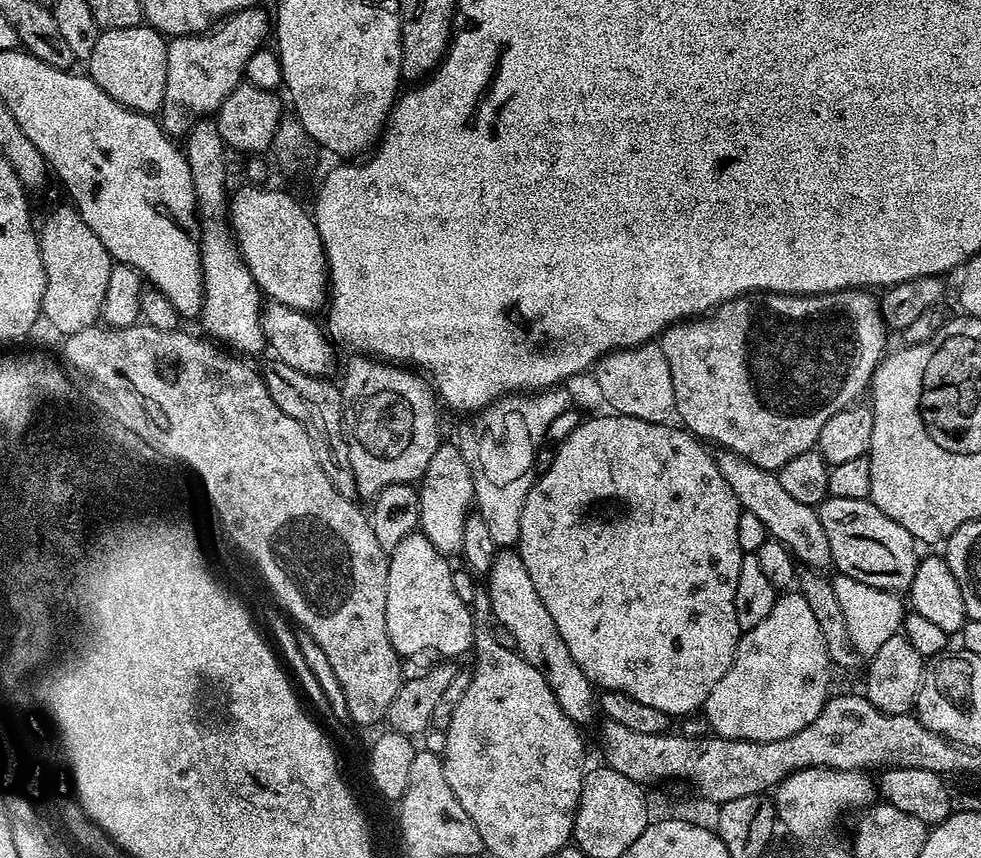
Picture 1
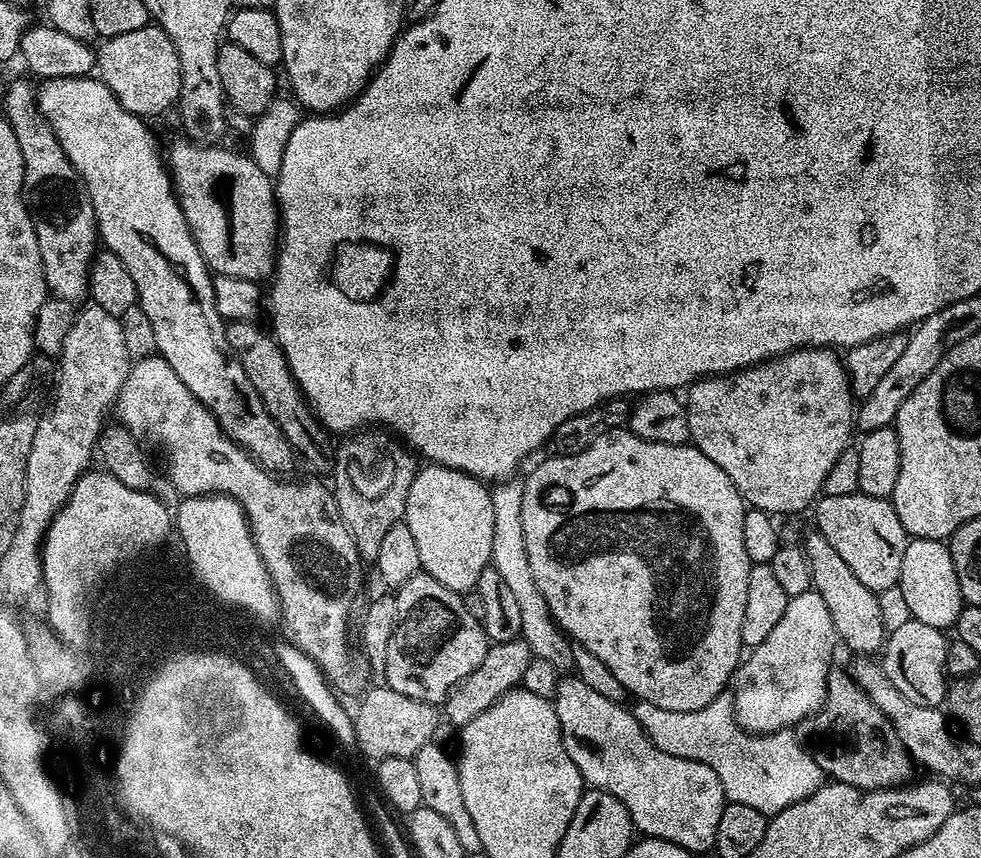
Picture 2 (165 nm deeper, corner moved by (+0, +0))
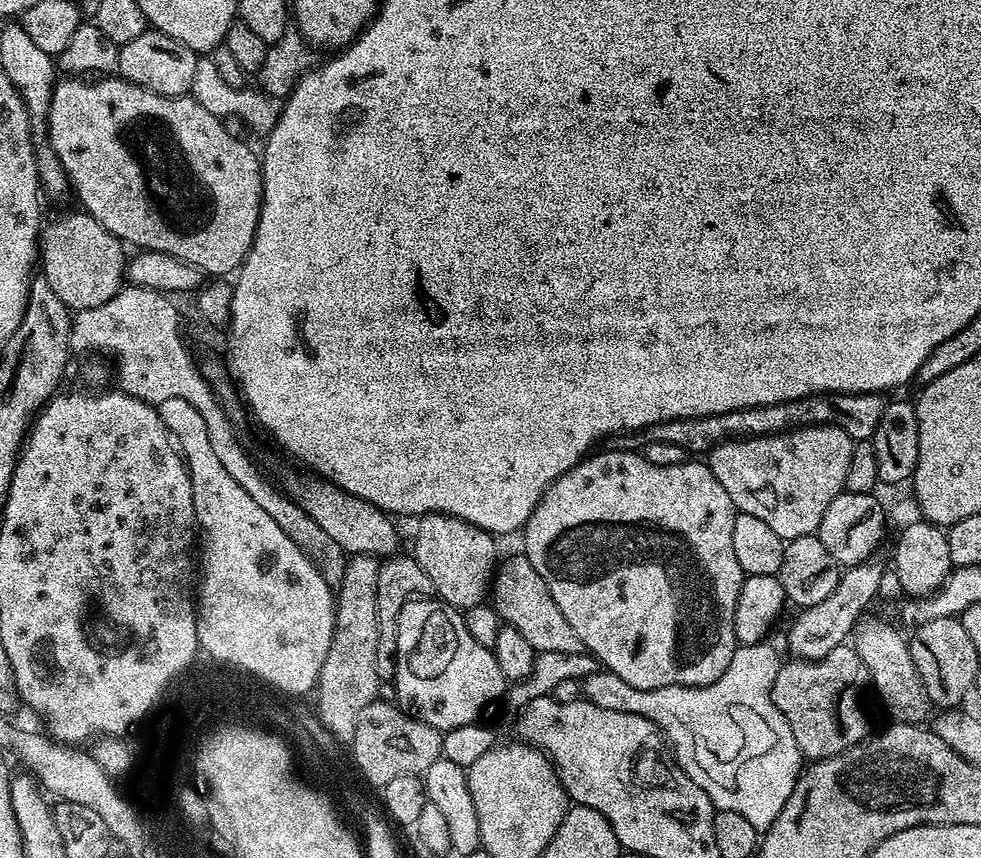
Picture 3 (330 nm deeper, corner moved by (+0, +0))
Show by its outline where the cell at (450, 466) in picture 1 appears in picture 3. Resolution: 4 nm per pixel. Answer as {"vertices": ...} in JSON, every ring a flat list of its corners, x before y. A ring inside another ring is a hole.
{"vertices":[[432,513,421,517,412,555,435,586,435,595,461,610,483,603,495,573,495,537,464,520]]}

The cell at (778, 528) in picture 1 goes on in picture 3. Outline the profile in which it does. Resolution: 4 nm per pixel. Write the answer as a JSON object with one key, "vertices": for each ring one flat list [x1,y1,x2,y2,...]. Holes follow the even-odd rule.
{"vertices":[[864,614,856,621,850,643,856,649,858,658,862,658,871,687,876,687,885,710,892,715,891,719,902,724,923,725,929,719,928,711,933,711,934,705,924,693,920,675,910,658,908,640,900,637,899,632,891,628,886,621,872,615]]}

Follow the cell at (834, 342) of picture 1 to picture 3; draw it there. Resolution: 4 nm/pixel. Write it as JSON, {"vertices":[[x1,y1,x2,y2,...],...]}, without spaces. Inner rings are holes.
{"vertices":[[812,424,808,428,793,428,790,432,779,432,773,436,749,436,738,440,725,440,707,453,708,468,722,482,730,502,737,512,754,514,766,522,774,534,784,541,811,536,819,529,826,506,834,502,839,492,845,491,846,470,850,470,850,458,854,442,850,434,833,424]]}

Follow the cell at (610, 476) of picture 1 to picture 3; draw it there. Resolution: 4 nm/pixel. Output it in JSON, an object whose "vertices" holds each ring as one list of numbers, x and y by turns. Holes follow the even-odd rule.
{"vertices":[[597,451,581,460,565,476,558,477,556,483,544,493,540,505,524,523,523,555,527,556,530,566,534,566,538,574,542,574,542,582,550,586,550,598,558,602,558,610,562,610,566,622,570,622,574,634,582,638,585,649,607,671,618,674,618,678,622,678,626,686,638,686,638,690,658,690,662,686,701,688,710,682,718,682,718,678,726,674,726,666,730,666,730,658,738,647,734,634,734,602,738,600,738,590,745,577,742,566,738,566,738,558,734,555,734,518,737,511,730,502,730,494,726,494,722,482,714,478,707,463,685,462,678,466,654,466,654,462,646,462,639,451,611,451]]}

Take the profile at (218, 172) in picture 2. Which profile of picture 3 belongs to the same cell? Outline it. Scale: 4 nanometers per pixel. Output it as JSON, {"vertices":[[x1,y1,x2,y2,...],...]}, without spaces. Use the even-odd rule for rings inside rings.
{"vertices":[[64,78,59,81,52,89,52,97,48,103,48,135,46,137,46,143,52,147,54,154,58,154,58,162,62,162,62,166,66,170,68,175,68,182,71,191,76,192,76,196,80,199,79,207,88,215,98,221,102,226,106,226,106,230,110,230,110,234,114,234,125,245,131,246,131,244,137,244,135,247,140,250,147,250,149,252,164,252,167,256,177,256,180,260,185,260,188,264,193,264,194,267,200,269,201,272,207,274,212,278,224,278,229,274,227,272,235,273,243,264,246,254,250,250,250,246,254,242,254,234,256,233,256,227,258,226,258,218,260,217,260,196,264,193,264,183,262,182,262,174,260,173,260,165,262,163,261,157,256,156,247,148,244,140,238,138,232,138,226,134,223,130,223,122,221,117,210,114,205,107,200,106,198,102,192,99,190,95,187,96,163,96,162,94,154,94,150,90,146,90,142,86,132,84,123,78]]}

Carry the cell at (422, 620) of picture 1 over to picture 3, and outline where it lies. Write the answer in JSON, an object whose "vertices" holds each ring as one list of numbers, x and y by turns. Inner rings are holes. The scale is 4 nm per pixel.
{"vertices":[[417,598,408,600,398,614,396,623,396,684,395,703,409,716,416,716,422,722,434,726,439,732,446,733,458,726,470,726,481,719,487,704,503,697,506,681,502,670,498,670,496,655,491,648,478,646,466,630,463,611,448,605,439,598]]}

